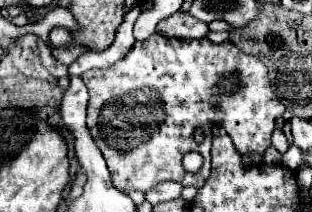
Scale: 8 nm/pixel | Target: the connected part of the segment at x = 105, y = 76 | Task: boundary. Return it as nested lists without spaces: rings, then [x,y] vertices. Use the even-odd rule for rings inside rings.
[[[155,33],[145,41],[135,41],[131,51],[121,61],[111,65],[107,71],[87,71],[81,77],[89,89],[87,127],[107,161],[113,185],[121,191],[139,189],[145,193],[163,181],[177,181],[181,185],[201,189],[211,169],[209,151],[213,123],[221,125],[227,131],[239,153],[265,153],[265,149],[271,145],[275,121],[281,117],[281,113],[285,113],[285,105],[277,99],[277,95],[271,89],[267,67],[257,57],[239,51],[231,41],[215,45],[209,39],[169,39]],[[235,71],[239,71],[241,77],[241,87],[237,89],[237,93],[215,95],[221,77],[225,73]],[[197,127],[205,131],[203,143],[197,143],[193,139],[193,131]],[[187,151],[203,153],[203,167],[197,173],[189,173],[181,165],[181,157]]]

